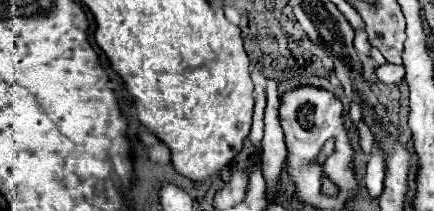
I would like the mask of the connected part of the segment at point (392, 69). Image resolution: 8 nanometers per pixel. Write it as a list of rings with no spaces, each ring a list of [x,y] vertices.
[[[384,63],[376,67],[376,77],[384,83],[400,83],[404,77],[404,67],[400,65],[392,65],[392,63]]]

